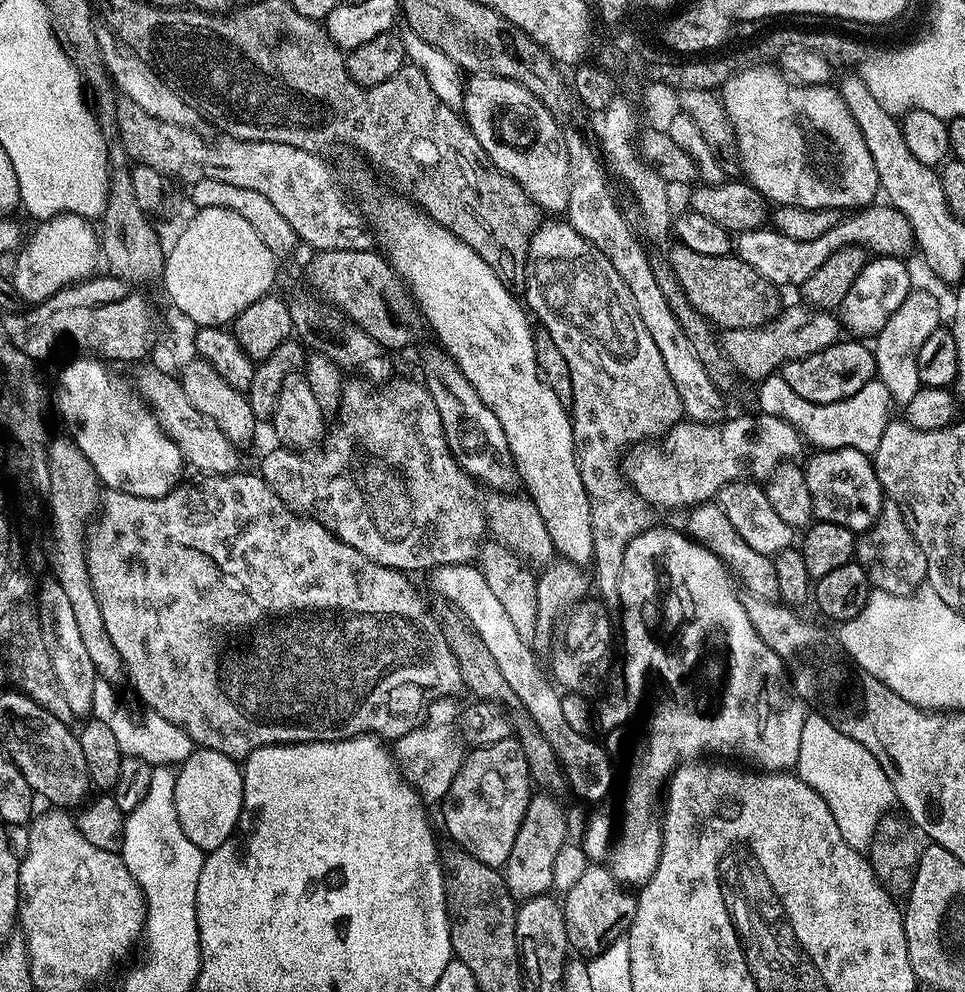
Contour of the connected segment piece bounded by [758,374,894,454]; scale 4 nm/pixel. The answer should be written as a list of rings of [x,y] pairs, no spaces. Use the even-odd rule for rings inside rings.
[[[773,374],[759,381],[760,408],[765,416],[781,416],[797,428],[803,437],[813,440],[820,450],[829,448],[853,448],[859,452],[875,454],[878,442],[882,442],[882,430],[886,430],[888,421],[893,415],[894,403],[890,392],[880,379],[874,378],[858,394],[833,404],[815,404],[806,402],[806,398],[798,398],[790,386],[786,386],[783,375]]]

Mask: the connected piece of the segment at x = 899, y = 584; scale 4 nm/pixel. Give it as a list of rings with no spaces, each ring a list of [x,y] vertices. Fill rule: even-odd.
[[[891,502],[885,503],[872,529],[857,539],[855,559],[866,570],[869,585],[886,594],[915,596],[925,587],[928,578],[926,554],[922,554],[922,546],[918,546],[914,534],[910,534],[898,506]]]

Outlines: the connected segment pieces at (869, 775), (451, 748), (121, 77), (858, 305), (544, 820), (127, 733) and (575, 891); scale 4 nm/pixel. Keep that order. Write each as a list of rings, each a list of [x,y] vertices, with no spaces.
[[[819,714],[805,715],[795,771],[801,780],[822,794],[826,806],[830,806],[830,814],[834,814],[834,822],[838,822],[838,830],[842,830],[842,838],[857,850],[867,849],[876,837],[878,822],[891,809],[888,807],[896,804],[894,786],[890,786],[886,770],[878,766],[878,758],[866,746],[858,746],[854,738],[846,738],[842,730]]]
[[[440,698],[425,707],[423,720],[414,730],[394,742],[405,779],[418,785],[419,794],[425,803],[438,804],[443,801],[467,757],[466,738],[462,726],[460,728],[458,724],[459,714],[460,710],[452,699]]]
[[[107,26],[97,27],[96,37],[98,38],[98,46],[104,52],[102,62],[110,74],[113,84],[116,85],[117,93],[123,99],[142,106],[142,110],[146,110],[146,114],[150,114],[162,122],[170,122],[174,126],[182,126],[199,134],[207,133],[206,130],[210,128],[210,124],[204,119],[204,115],[198,110],[194,110],[194,106],[190,106],[182,98],[178,98],[178,94],[172,87],[165,84],[149,64],[142,62],[142,58],[138,58],[138,54],[127,50],[116,52],[116,48],[118,49],[116,35]]]
[[[881,256],[869,259],[868,265],[854,278],[854,286],[850,286],[846,298],[842,298],[838,316],[845,329],[848,328],[853,337],[875,337],[890,321],[890,316],[898,310],[898,306],[906,301],[913,291],[910,275],[905,261],[899,256]]]
[[[544,790],[537,791],[528,799],[522,826],[518,826],[518,838],[514,838],[510,858],[502,869],[509,894],[517,901],[523,902],[553,891],[554,862],[557,860],[560,849],[570,840],[568,816],[556,799],[555,795]]]
[[[104,687],[94,692],[91,713],[93,719],[110,727],[124,756],[142,758],[153,767],[180,766],[196,750],[195,743],[181,727],[174,726],[172,722],[151,710],[144,714],[144,721],[134,714],[131,715],[124,705],[118,704],[115,694]]]
[[[589,863],[580,882],[562,900],[568,942],[573,953],[591,958],[614,946],[614,942],[627,937],[636,917],[636,896],[627,891],[631,892],[605,865]]]

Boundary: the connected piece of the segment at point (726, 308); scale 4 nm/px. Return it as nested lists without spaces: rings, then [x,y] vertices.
[[[677,243],[673,252],[667,253],[667,258],[672,264],[674,274],[678,274],[678,282],[682,282],[682,290],[686,290],[686,298],[690,298],[690,306],[703,314],[717,329],[730,328],[757,328],[770,320],[775,320],[781,311],[780,296],[777,285],[770,283],[758,270],[746,266],[735,254],[726,256],[711,256],[710,254],[697,254],[686,245]]]

